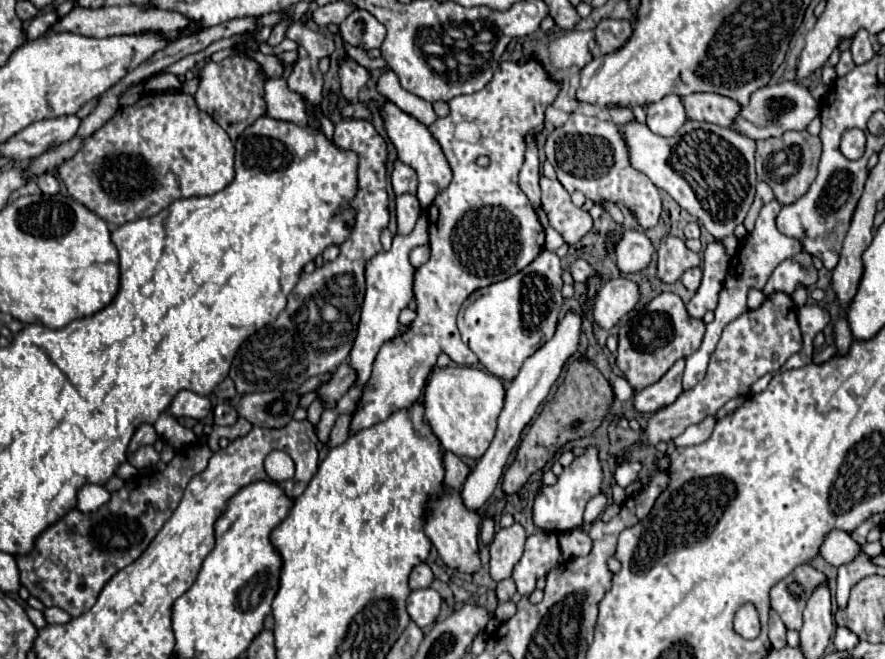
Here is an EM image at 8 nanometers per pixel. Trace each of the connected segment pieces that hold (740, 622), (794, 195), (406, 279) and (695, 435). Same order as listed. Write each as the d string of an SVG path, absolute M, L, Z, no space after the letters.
M747 603L737 611L734 617L734 630L748 640L758 637L761 625L757 610L752 604Z
M806 130L802 132L786 132L778 138L766 138L756 142L756 172L758 180L768 182L772 186L774 196L780 204L792 204L800 196L804 196L810 188L810 184L816 178L820 154L822 154L822 142L818 136L808 134Z
M426 212L420 214L414 230L406 236L396 234L392 248L388 252L378 252L374 254L365 266L366 292L364 304L362 304L362 318L358 324L358 336L354 340L352 352L350 352L350 366L356 370L358 380L356 384L366 384L370 374L372 374L372 364L374 358L380 350L380 344L392 340L396 334L400 334L400 324L398 324L398 314L408 306L412 300L412 276L414 276L414 266L408 260L408 254L412 248L428 244L428 216Z
M706 416L700 424L692 424L686 428L686 432L682 432L680 436L674 438L676 446L694 446L694 444L702 444L710 438L712 430L714 430L716 418L714 416Z

